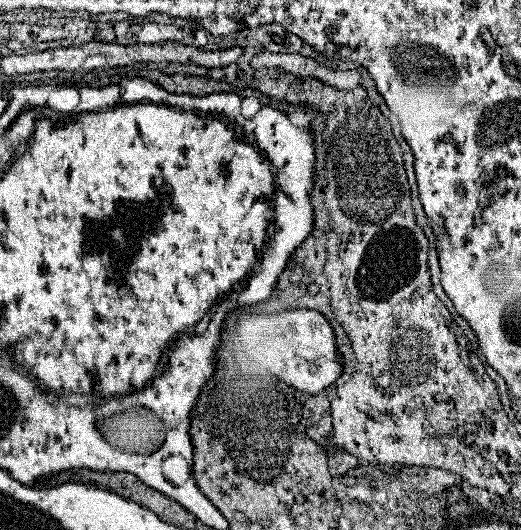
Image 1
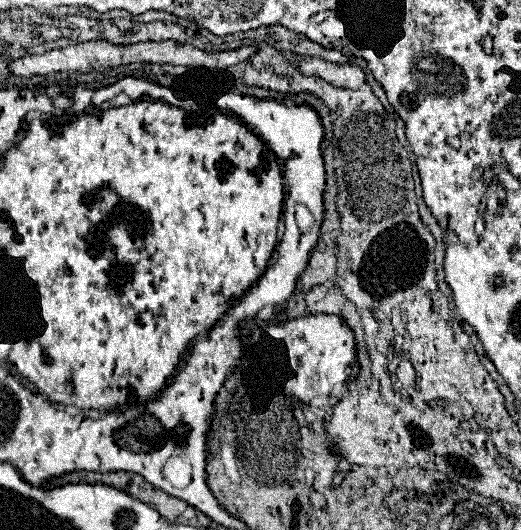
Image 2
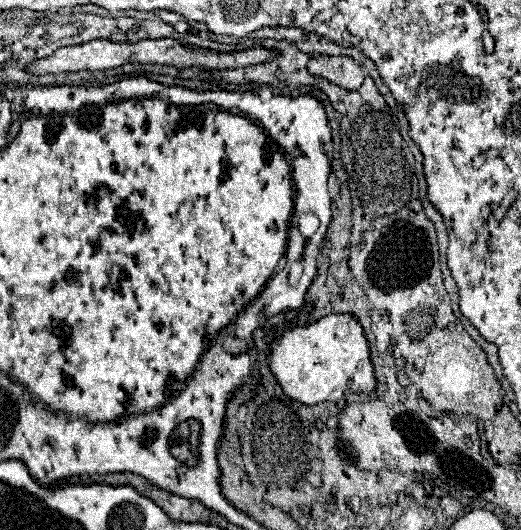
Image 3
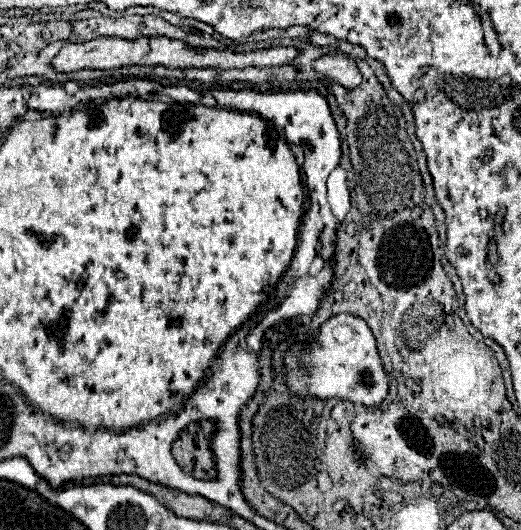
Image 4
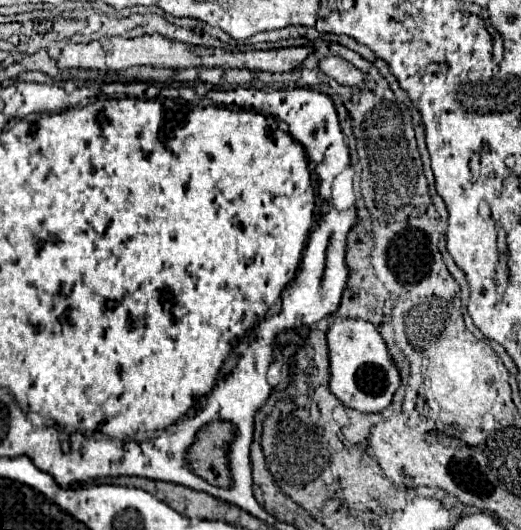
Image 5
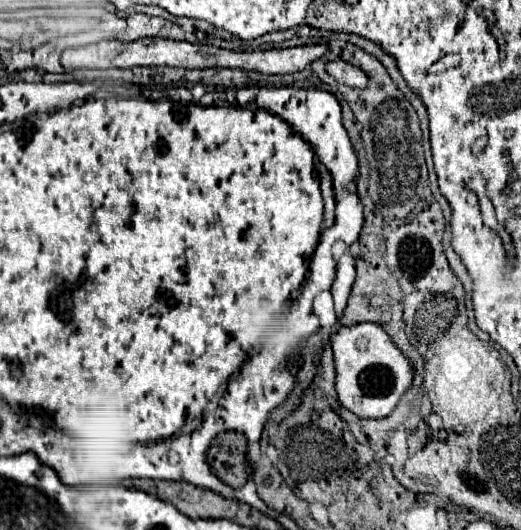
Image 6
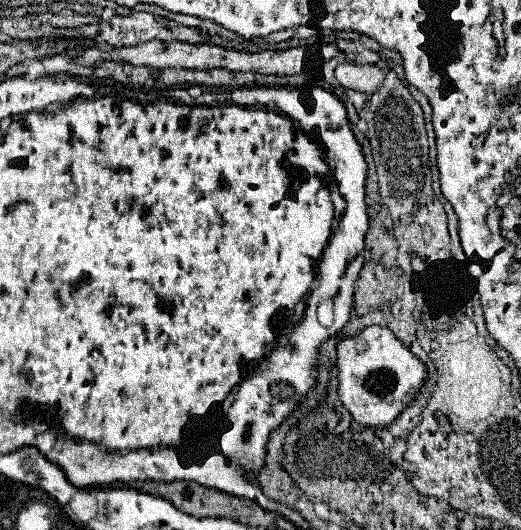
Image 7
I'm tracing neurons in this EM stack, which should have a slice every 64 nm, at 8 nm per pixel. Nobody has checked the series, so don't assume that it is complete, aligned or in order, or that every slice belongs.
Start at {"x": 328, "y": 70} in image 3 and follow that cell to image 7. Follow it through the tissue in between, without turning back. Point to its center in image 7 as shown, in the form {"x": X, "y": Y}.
{"x": 365, "y": 78}

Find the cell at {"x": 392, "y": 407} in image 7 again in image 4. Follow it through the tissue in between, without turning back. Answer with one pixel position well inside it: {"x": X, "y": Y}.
{"x": 342, "y": 361}

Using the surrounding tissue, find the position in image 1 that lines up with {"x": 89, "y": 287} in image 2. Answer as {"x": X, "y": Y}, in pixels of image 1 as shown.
{"x": 89, "y": 287}

